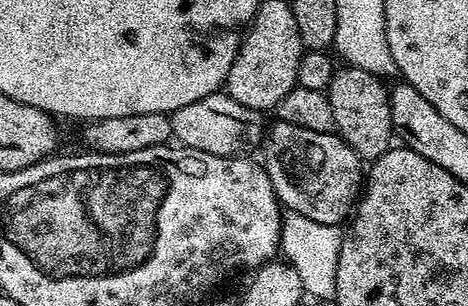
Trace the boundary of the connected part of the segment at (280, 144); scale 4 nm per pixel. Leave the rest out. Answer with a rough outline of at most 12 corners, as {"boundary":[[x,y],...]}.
{"boundary":[[274,121],[262,163],[280,205],[337,226],[363,184],[338,133]]}

